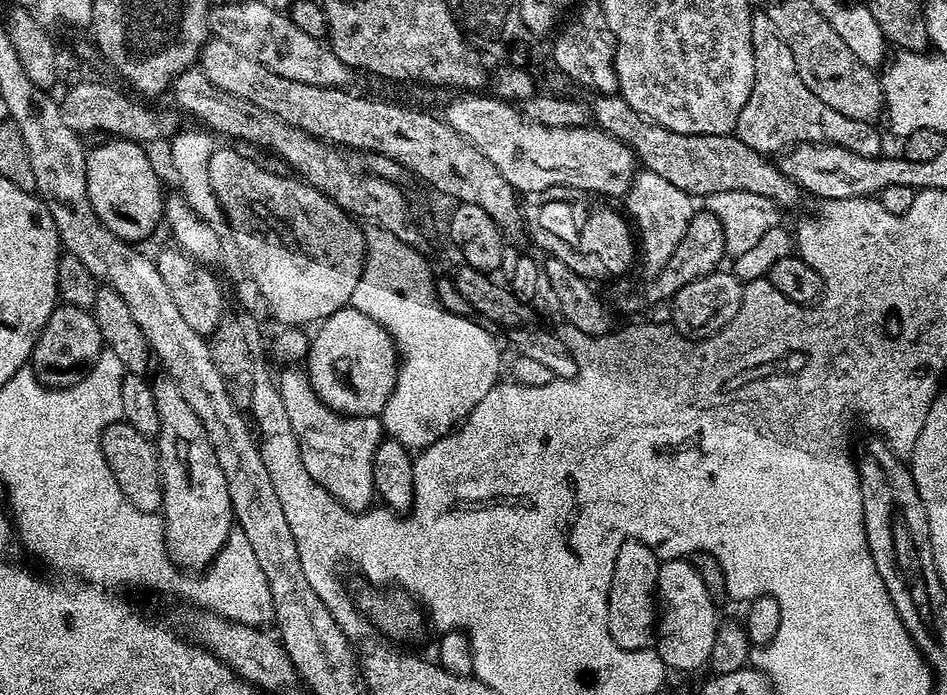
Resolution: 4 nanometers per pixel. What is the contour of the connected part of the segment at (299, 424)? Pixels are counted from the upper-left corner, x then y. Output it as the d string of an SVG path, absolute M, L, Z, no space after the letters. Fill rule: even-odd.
M296 366L285 367L285 372L278 376L278 387L282 394L282 406L286 406L286 414L290 417L290 426L294 426L294 434L298 438L298 450L302 454L302 466L306 466L306 474L314 478L341 504L350 511L367 512L373 507L376 487L374 486L374 454L386 433L380 416L342 416L330 406L326 406L318 398L308 380L307 371Z

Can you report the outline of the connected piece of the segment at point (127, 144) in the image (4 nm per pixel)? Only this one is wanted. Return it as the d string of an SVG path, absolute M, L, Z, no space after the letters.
M108 138L103 144L97 144L86 155L86 190L90 198L90 206L94 206L94 214L118 238L129 242L144 240L156 227L161 227L164 214L166 193L160 189L160 176L152 165L150 157L144 153L145 145L135 140Z

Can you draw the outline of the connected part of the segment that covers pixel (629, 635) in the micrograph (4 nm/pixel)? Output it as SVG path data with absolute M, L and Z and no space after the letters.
M641 540L622 542L614 562L614 574L608 591L608 629L610 638L622 650L642 650L653 643L658 631L658 597L656 583L662 560L657 549L646 546Z

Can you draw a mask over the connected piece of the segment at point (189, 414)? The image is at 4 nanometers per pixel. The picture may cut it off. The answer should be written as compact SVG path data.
M160 374L157 380L151 381L151 386L160 418L158 455L160 481L164 484L162 519L164 539L168 542L168 555L181 570L203 570L216 559L228 540L228 535L234 530L232 503L226 488L226 478L222 474L222 466L218 466L218 458L214 456L214 446L210 446L210 438L206 438L206 430L202 430L202 422L198 422L198 414L190 410L190 405L187 404L186 398L182 398L182 390L178 390L174 378Z

